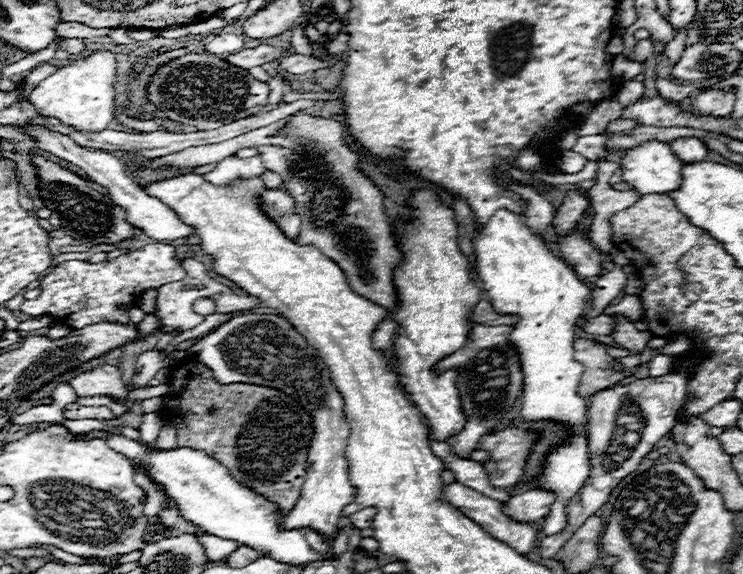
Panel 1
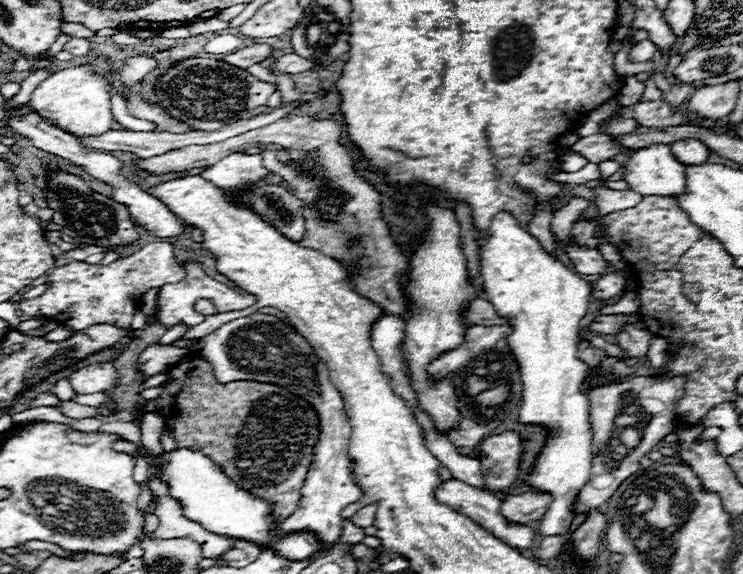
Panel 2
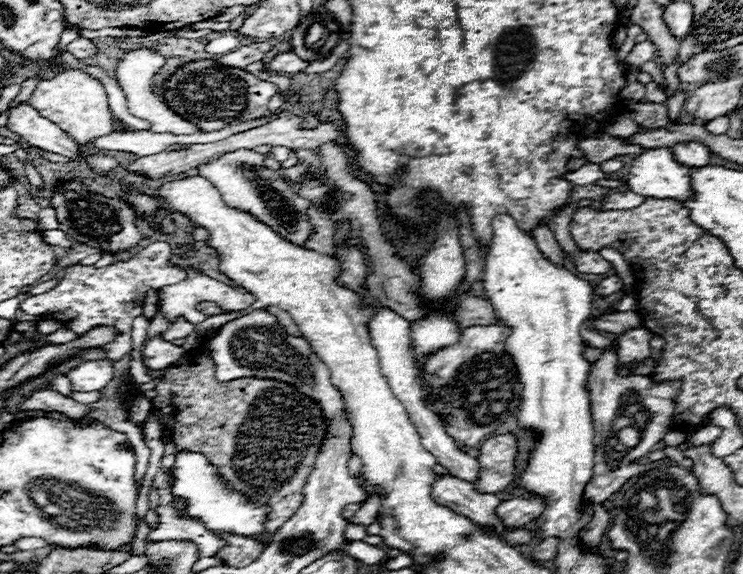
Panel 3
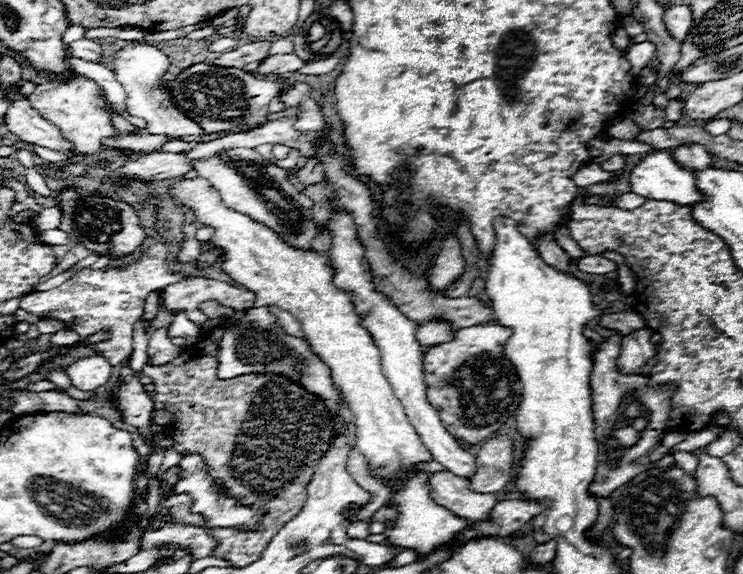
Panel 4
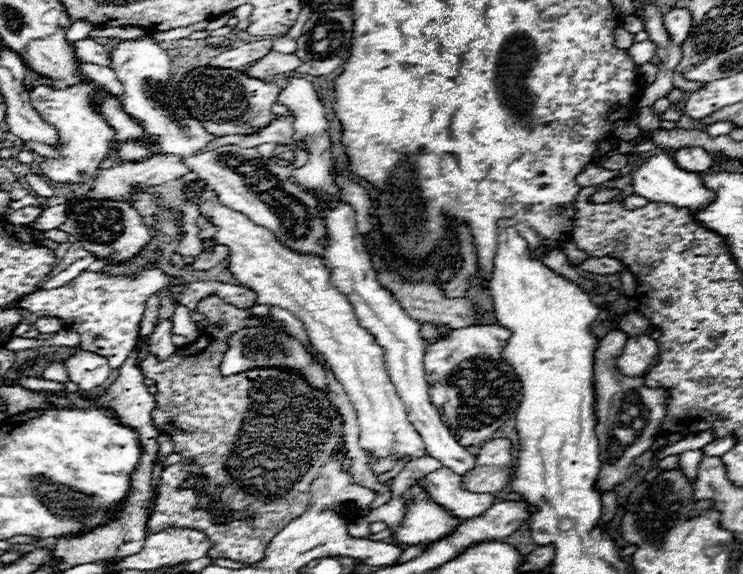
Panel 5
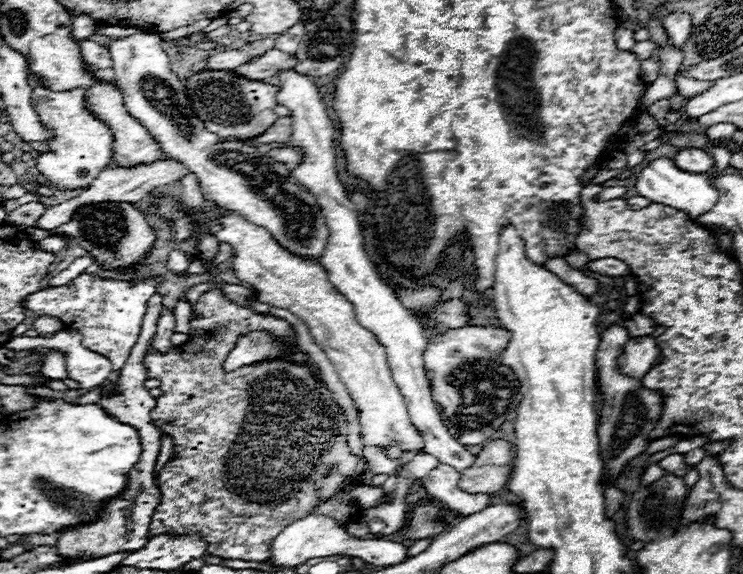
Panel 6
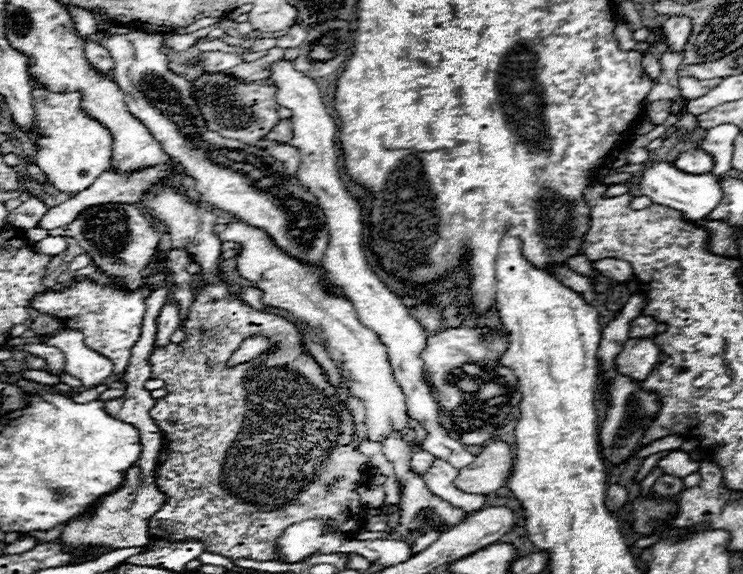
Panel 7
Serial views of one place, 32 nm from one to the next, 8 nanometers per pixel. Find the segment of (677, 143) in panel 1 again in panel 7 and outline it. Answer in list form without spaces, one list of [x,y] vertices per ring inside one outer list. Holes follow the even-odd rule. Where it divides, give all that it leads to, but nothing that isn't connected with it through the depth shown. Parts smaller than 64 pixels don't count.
[[[688,150],[680,154],[674,166],[688,174],[710,174],[714,168],[714,158],[704,150]]]

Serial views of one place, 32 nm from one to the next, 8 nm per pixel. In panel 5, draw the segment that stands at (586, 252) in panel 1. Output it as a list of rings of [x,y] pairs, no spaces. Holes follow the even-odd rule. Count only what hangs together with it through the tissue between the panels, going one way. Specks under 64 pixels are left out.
[[[588,258],[580,268],[594,274],[618,274],[626,266],[616,258]]]

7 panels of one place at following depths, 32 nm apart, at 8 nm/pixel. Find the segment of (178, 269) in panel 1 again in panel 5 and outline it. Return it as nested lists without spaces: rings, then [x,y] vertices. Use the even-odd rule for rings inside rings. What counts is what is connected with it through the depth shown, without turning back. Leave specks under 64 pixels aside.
[[[144,268],[140,276],[106,276],[84,270],[68,284],[54,290],[40,290],[20,302],[22,308],[36,316],[60,318],[68,328],[82,334],[82,346],[90,352],[102,354],[110,360],[112,368],[120,368],[130,356],[136,336],[140,334],[140,322],[146,308],[146,300],[156,294],[170,278],[156,268]]]

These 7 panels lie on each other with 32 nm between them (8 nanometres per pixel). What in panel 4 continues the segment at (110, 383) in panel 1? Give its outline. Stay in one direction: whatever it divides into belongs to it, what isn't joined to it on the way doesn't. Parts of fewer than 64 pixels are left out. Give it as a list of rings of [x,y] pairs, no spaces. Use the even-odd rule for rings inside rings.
[[[88,356],[88,358],[78,358],[76,362],[72,362],[66,368],[70,382],[78,388],[78,390],[96,390],[102,384],[108,382],[110,374],[112,374],[112,366],[108,364],[108,360],[104,356]]]

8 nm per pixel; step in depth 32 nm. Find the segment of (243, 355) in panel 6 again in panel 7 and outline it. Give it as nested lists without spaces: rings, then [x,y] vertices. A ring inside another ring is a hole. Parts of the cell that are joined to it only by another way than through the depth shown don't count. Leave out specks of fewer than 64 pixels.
[[[248,338],[248,340],[236,350],[236,354],[232,354],[230,366],[240,364],[240,362],[244,362],[244,360],[250,360],[252,356],[264,352],[266,348],[268,348],[268,340],[266,340],[266,338]]]

